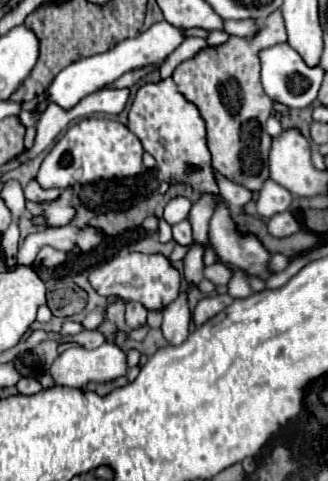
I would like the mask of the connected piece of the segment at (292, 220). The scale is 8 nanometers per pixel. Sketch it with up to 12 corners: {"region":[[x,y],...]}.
{"region":[[290,211],[268,221],[268,233],[290,237],[300,231],[300,223]]}

